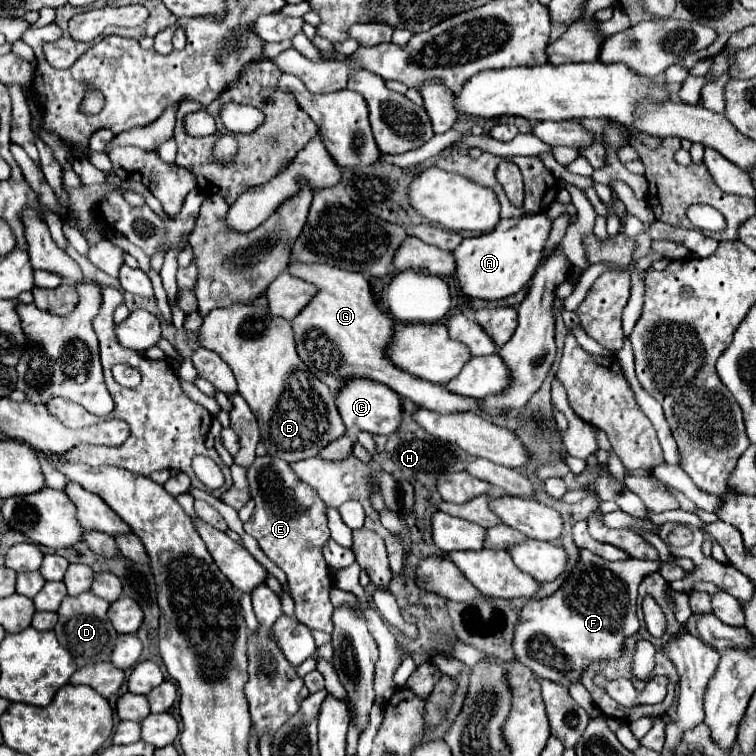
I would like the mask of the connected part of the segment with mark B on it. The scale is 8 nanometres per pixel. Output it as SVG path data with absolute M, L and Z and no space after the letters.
M265 296L255 300L253 306L237 302L231 308L211 310L199 328L197 342L217 352L233 370L237 392L257 418L261 442L269 456L277 456L289 464L305 460L317 456L323 446L345 434L335 398L301 362L289 320L273 316Z

